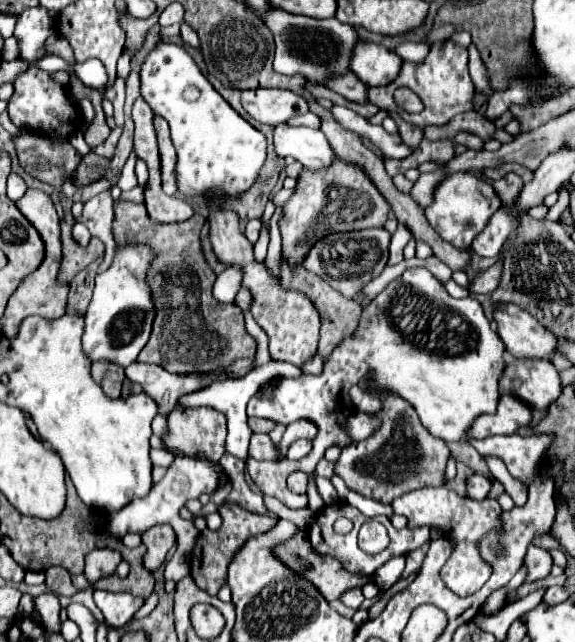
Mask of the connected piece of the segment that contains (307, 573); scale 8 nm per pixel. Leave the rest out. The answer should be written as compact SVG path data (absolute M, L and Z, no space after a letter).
M299 531L293 539L289 539L289 541L283 543L283 545L279 545L277 549L279 549L279 551L277 551L277 557L279 557L281 561L285 561L285 565L291 567L295 573L299 573L299 575L303 575L305 579L309 579L309 581L321 591L321 595L323 595L327 601L339 599L341 593L345 593L347 589L351 589L351 587L363 587L365 583L369 583L369 581L375 579L375 577L363 577L363 575L357 575L357 573L349 573L349 571L345 571L345 569L339 565L337 559L315 553L313 547L311 547L311 543L309 543L309 539L307 539L307 533L305 533L305 531Z

